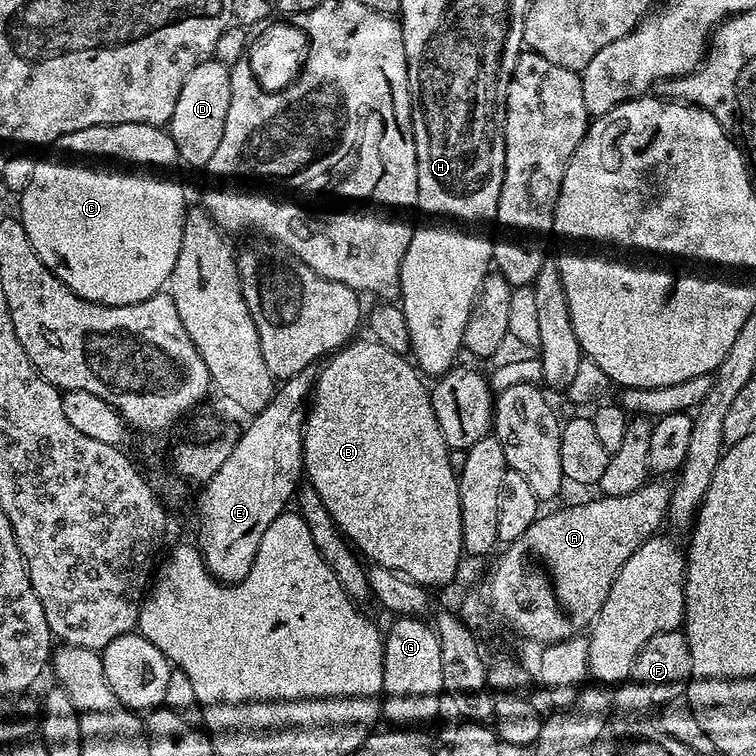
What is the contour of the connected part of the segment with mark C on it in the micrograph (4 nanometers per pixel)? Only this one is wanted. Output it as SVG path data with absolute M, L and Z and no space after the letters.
M107 124L94 126L86 130L78 130L74 134L66 134L54 145L53 154L49 160L37 159L34 178L30 178L24 187L20 200L18 218L24 223L26 234L30 238L30 246L42 258L42 262L58 277L74 294L86 298L95 304L106 306L130 306L134 302L142 302L155 296L167 285L170 274L174 270L174 261L178 259L178 246L182 246L182 230L184 229L184 188L168 171L177 167L178 157L172 137L163 127L154 124Z

